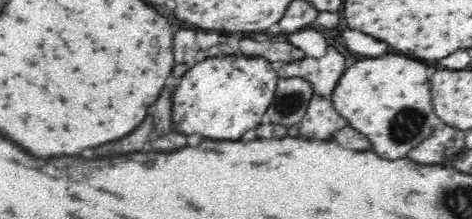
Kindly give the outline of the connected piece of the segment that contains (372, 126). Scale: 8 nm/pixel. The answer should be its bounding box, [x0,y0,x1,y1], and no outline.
[331,55,440,159]

